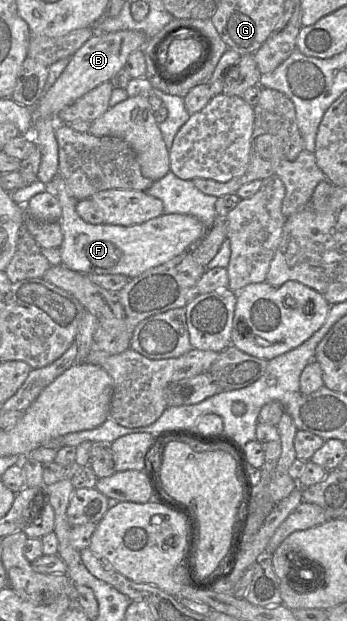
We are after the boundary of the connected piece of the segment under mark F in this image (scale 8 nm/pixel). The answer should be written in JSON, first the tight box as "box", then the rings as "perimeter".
{"box":[52,174,206,279],"perimeter":[[[60,174],[52,181],[53,195],[55,195],[62,208],[60,226],[63,232],[63,243],[60,246],[62,264],[72,271],[82,274],[121,274],[130,279],[141,275],[146,270],[159,266],[179,256],[195,246],[206,235],[206,228],[198,219],[185,214],[162,214],[142,224],[120,226],[111,224],[90,224],[85,222],[76,212],[77,200],[70,194],[65,181]]]}

